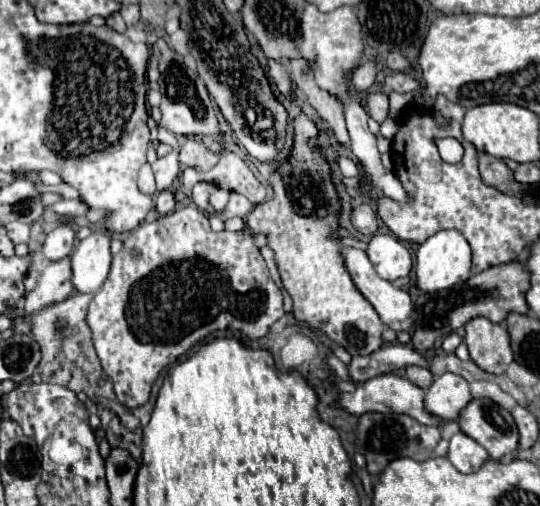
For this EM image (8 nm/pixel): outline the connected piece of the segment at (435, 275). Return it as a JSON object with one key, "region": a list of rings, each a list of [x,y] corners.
{"region":[[[438,231],[416,251],[416,285],[420,291],[440,291],[464,283],[470,277],[470,247],[458,231]]]}

